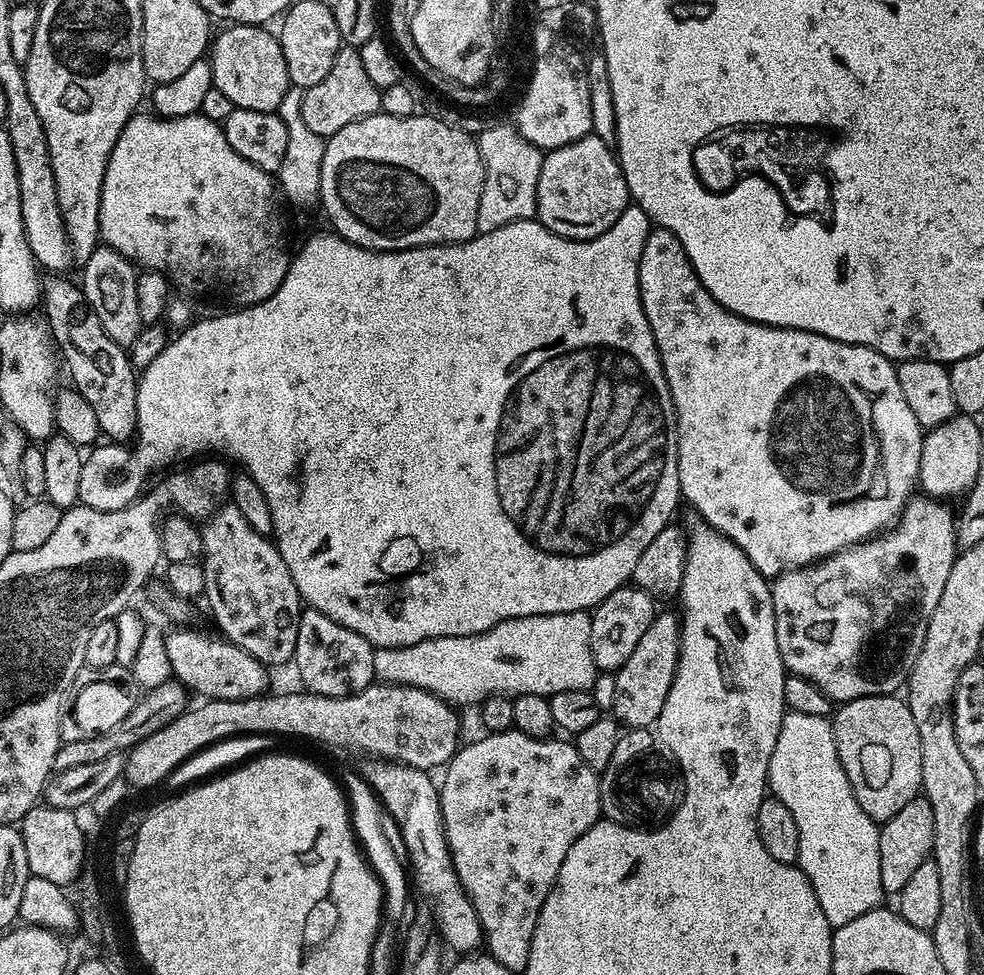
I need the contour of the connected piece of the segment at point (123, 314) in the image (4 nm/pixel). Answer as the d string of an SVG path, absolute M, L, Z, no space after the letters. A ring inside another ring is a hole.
M100 246L83 263L82 268L84 268L84 274L80 278L80 285L90 309L98 315L102 328L110 338L123 348L129 347L142 329L137 302L138 274L133 263L121 256L119 252L107 246Z

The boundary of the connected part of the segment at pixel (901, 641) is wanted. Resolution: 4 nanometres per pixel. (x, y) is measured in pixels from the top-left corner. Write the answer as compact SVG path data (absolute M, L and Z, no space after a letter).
M913 495L895 525L900 536L914 540L914 550L926 550L928 586L888 586L888 558L860 558L862 542L829 556L807 568L794 568L771 581L774 626L778 650L785 669L795 676L805 676L834 702L857 700L867 696L890 696L905 687L918 654L924 645L930 614L942 598L946 578L958 555L954 514L937 499Z

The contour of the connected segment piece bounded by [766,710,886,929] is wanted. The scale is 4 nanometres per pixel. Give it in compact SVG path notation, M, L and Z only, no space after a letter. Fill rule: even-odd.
M785 711L782 730L770 758L766 784L771 795L784 803L786 810L794 814L794 822L798 822L798 867L806 874L810 886L814 886L826 922L830 922L833 929L841 928L846 922L854 922L854 918L881 907L886 893L880 873L880 828L877 821L871 820L866 810L858 806L858 798L840 765L831 723L825 717Z

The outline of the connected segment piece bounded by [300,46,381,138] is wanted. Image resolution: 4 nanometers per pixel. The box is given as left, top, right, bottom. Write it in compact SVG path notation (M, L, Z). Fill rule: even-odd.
M341 46L338 54L334 58L334 66L318 82L318 86L310 86L304 89L302 106L302 122L314 130L314 134L322 137L333 136L342 130L342 126L350 126L350 122L358 122L367 116L374 116L380 112L381 89L370 82L366 75L366 70L362 67L359 47Z

